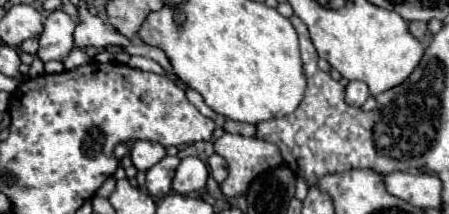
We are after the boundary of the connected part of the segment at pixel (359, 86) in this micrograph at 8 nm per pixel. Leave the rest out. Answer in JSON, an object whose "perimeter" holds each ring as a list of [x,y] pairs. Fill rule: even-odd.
{"perimeter":[[[350,81],[346,87],[346,103],[354,107],[362,107],[364,101],[370,97],[370,89],[364,81]]]}

